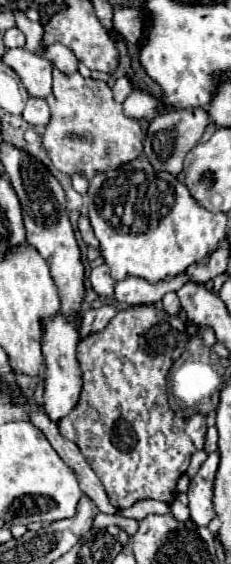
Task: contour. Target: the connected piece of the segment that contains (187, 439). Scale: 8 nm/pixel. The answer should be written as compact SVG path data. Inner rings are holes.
M130 306L120 310L110 324L98 332L80 340L78 362L82 368L82 394L78 406L58 422L60 434L74 442L92 470L104 484L108 498L118 508L130 508L134 502L152 498L172 504L176 496L176 482L188 470L190 456L204 448L206 418L194 414L186 418L180 428L174 426L174 412L166 400L166 374L172 366L172 352L176 346L176 332L162 318L154 306Z

